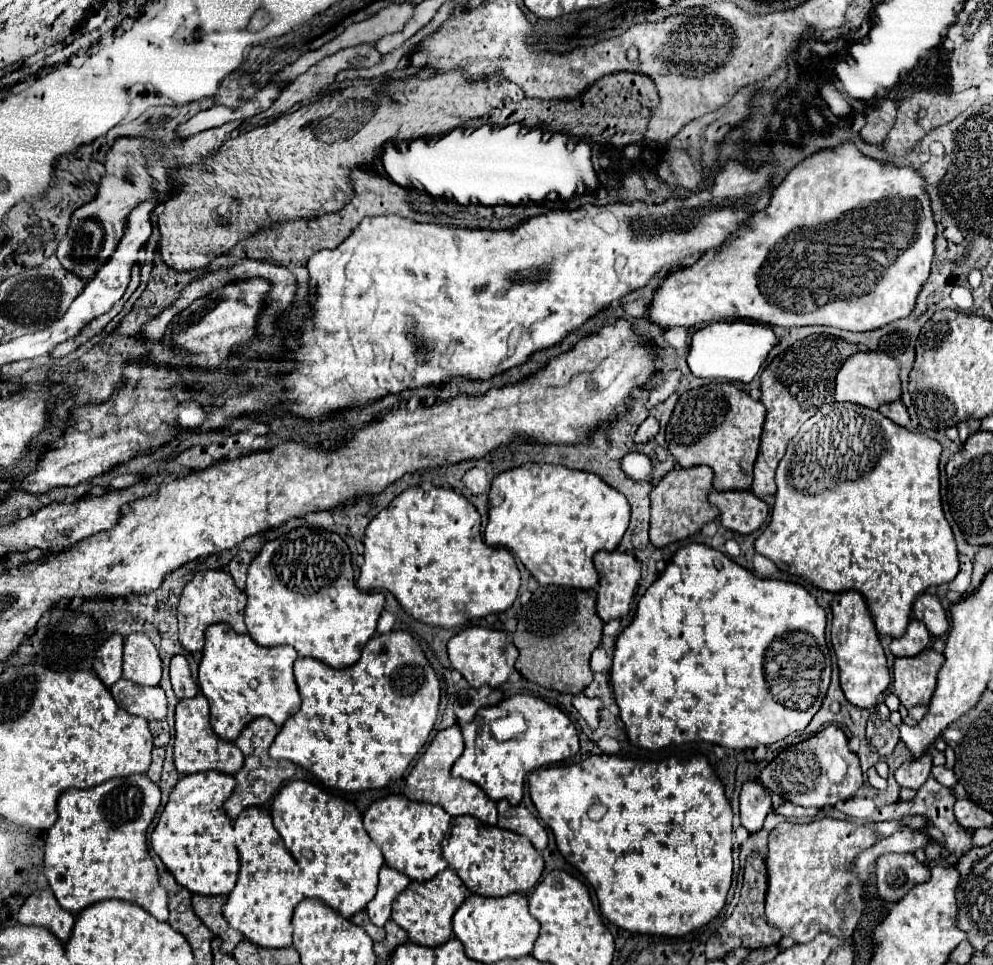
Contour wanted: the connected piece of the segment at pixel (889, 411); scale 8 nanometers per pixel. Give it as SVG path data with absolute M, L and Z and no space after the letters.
M901 400L883 404L883 406L879 408L879 412L881 412L883 416L887 416L889 420L893 420L895 424L899 424L899 426L907 426L907 424L909 424L909 414L907 414L907 408L903 406Z

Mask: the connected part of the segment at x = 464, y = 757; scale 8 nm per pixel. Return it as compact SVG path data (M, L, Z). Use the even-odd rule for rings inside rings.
M527 694L511 696L511 698L503 700L499 706L481 708L475 714L475 718L469 724L465 724L461 730L463 730L463 738L465 738L465 752L453 764L451 774L477 784L481 790L485 790L485 794L491 800L497 802L497 800L505 798L513 806L517 806L523 798L525 774L529 774L531 770L537 770L541 766L563 762L563 760L575 756L579 750L579 736L577 736L573 722L559 708L547 704L541 698L527 696ZM511 712L525 714L527 732L519 734L513 740L497 742L489 730L489 722L495 718L507 716Z

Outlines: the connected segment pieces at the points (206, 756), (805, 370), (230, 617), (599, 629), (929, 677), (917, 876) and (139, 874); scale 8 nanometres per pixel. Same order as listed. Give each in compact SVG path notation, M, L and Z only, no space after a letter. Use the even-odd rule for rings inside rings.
M203 694L195 698L179 700L177 712L175 712L175 768L179 774L195 774L205 770L217 770L225 774L237 774L243 766L243 754L241 750L217 734L213 734L213 728L209 724L209 702L203 698Z
M803 326L797 328L797 342L785 350L785 354L775 356L769 366L761 374L761 402L767 408L767 420L761 434L761 448L759 456L755 460L755 480L751 486L751 492L757 498L773 496L775 494L775 470L779 460L785 454L785 448L789 440L797 434L801 428L801 420L809 418L813 412L817 412L823 404L831 404L835 396L835 376L843 362L857 354L867 350L863 344L847 342L839 336L823 334L821 326Z
M205 570L197 572L193 580L189 580L181 592L181 600L177 606L177 618L179 618L179 642L183 644L185 650L197 652L203 650L205 642L205 630L211 624L225 622L235 628L235 632L245 634L245 622L243 622L243 608L247 604L247 594L241 592L231 574L225 570Z
M539 586L531 600L521 608L517 618L517 632L513 634L513 644L519 650L519 658L515 668L531 682L537 682L545 688L565 692L565 694L581 694L593 682L593 672L589 668L591 652L599 646L603 636L603 620L597 616L595 610L595 590L575 590L575 588L561 588L561 586Z
M933 648L923 650L923 654L917 654L913 658L897 658L893 664L893 694L901 700L905 708L915 708L915 706L929 706L933 692L937 688L937 674L939 668L943 666L945 658L943 654L937 654Z
M887 854L877 860L875 876L879 896L885 902L899 902L913 886L927 882L931 872L913 854Z
M133 774L127 778L115 778L111 782L99 784L89 790L65 790L59 796L59 818L53 828L47 832L45 840L45 876L57 898L57 902L77 914L83 908L101 902L101 900L127 900L161 922L167 922L167 890L159 886L157 866L147 850L147 828L153 822L153 816L161 804L161 790L155 782L149 782L147 774Z

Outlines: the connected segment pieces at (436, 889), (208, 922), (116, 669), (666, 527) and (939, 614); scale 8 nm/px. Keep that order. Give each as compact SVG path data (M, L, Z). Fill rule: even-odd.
M447 868L425 882L411 882L393 902L391 918L409 934L409 940L425 946L439 946L451 938L451 918L467 896L467 888L455 870Z
M193 896L195 914L219 938L225 938L227 936L227 928L229 928L227 920L221 914L221 906L223 904L225 904L225 896Z
M113 634L97 652L93 670L107 688L111 688L121 678L121 656L123 656L123 638L119 634Z
M709 466L695 468L673 468L651 492L651 544L663 548L677 540L685 540L699 532L707 522L717 520L719 510L709 504L707 496L713 488L713 470Z
M929 592L921 594L913 604L913 614L917 620L921 620L929 628L933 636L945 636L951 628L947 610L943 608L943 604L935 594L929 594Z

